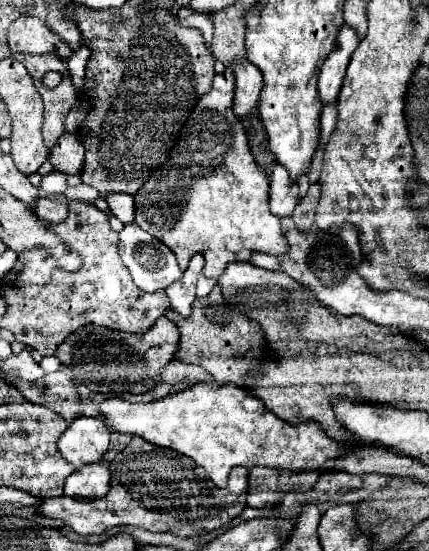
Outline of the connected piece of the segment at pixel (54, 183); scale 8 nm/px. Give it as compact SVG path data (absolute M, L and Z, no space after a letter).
M52 170L50 174L42 176L42 190L48 194L62 194L66 190L66 176L62 176L58 170Z

